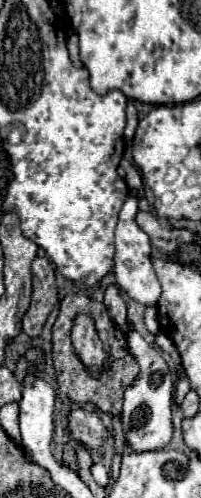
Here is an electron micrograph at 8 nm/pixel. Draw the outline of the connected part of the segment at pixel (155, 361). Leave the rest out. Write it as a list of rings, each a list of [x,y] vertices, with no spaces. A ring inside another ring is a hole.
[[[138,331],[128,333],[128,347],[140,365],[140,373],[134,379],[134,383],[130,387],[126,387],[126,391],[124,391],[122,429],[124,429],[126,441],[134,453],[164,449],[172,439],[170,411],[172,411],[174,379],[172,379],[170,367],[164,361],[164,357],[152,345],[148,345],[144,341],[144,337]]]

